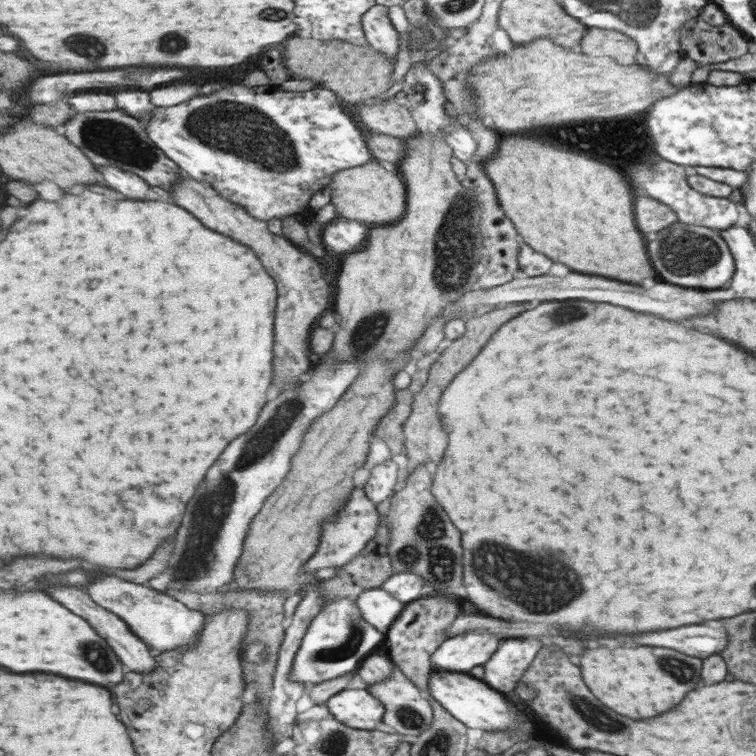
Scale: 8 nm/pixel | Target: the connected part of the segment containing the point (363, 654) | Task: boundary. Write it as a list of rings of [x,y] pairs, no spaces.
[[[331,600],[327,605],[323,605],[320,612],[309,622],[295,652],[289,678],[301,684],[309,682],[314,685],[347,675],[356,671],[363,660],[371,655],[374,646],[383,640],[383,635],[362,620],[354,600]]]

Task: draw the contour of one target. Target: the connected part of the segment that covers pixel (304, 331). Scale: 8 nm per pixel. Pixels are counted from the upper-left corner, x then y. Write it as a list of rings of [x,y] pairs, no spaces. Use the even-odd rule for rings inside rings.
[[[183,174],[182,180],[169,188],[169,192],[177,205],[191,211],[191,214],[199,218],[207,228],[221,232],[253,250],[267,266],[267,272],[275,278],[279,286],[279,306],[277,306],[277,324],[275,324],[275,382],[273,384],[277,386],[275,392],[277,395],[296,390],[299,386],[297,384],[299,374],[303,374],[309,368],[307,336],[311,324],[325,310],[329,302],[329,286],[321,278],[321,268],[317,260],[299,252],[283,235],[278,236],[269,232],[267,220],[259,220],[251,216],[243,206],[223,198],[208,183],[195,181]]]

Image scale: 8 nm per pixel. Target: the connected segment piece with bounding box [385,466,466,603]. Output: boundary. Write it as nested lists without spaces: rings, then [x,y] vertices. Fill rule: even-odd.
[[[423,466],[415,470],[407,486],[402,486],[390,497],[389,511],[386,524],[390,530],[390,542],[387,550],[390,554],[391,566],[394,572],[411,572],[425,580],[423,597],[439,596],[449,600],[464,602],[466,599],[463,584],[461,584],[461,546],[459,546],[459,532],[451,526],[445,512],[433,502],[429,494],[431,474]],[[409,548],[409,560],[401,560],[399,556],[405,554],[403,550]]]

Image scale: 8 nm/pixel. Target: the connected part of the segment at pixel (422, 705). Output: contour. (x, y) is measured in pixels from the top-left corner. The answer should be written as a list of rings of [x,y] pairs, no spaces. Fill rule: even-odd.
[[[395,666],[385,682],[369,684],[365,689],[382,702],[385,707],[382,721],[400,736],[417,736],[431,727],[429,703]]]

